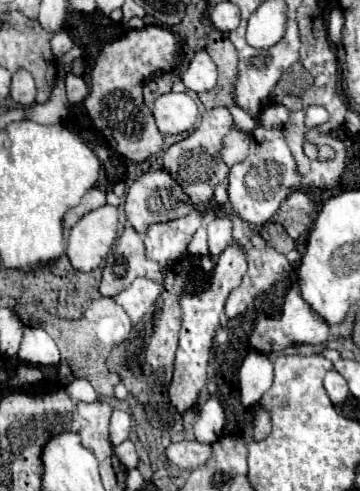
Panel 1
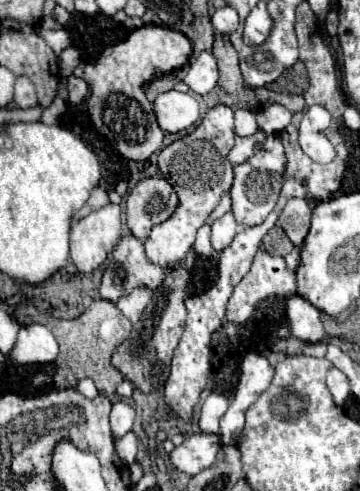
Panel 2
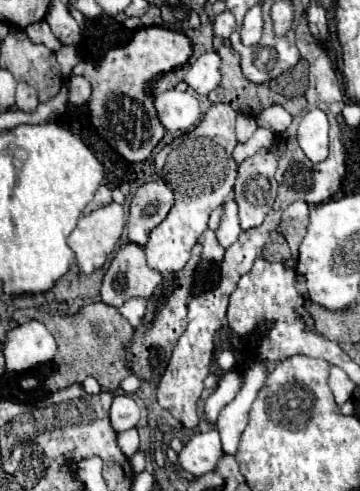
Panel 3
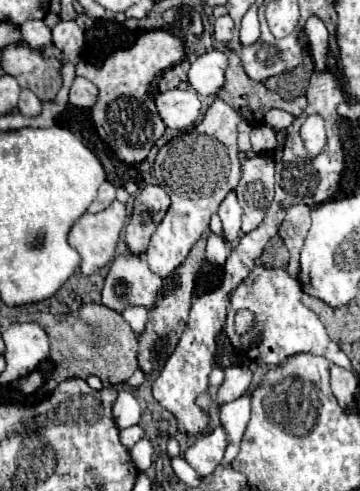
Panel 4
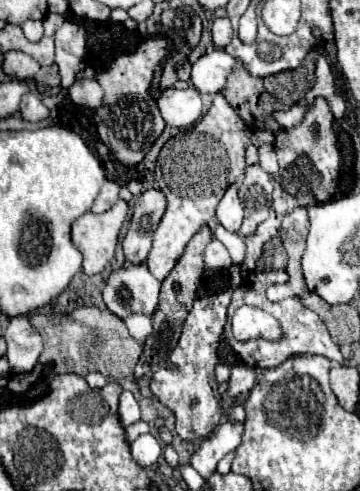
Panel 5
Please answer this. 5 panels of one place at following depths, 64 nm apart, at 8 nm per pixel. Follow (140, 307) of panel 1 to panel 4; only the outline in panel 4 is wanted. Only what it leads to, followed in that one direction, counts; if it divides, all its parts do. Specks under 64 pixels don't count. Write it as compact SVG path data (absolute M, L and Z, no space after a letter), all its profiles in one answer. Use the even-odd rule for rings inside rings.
M132 306L132 308L126 308L126 310L122 312L122 316L124 316L124 320L130 324L130 328L132 328L136 334L140 334L140 332L144 330L144 326L146 326L148 310L146 310L146 308L140 308L140 306Z

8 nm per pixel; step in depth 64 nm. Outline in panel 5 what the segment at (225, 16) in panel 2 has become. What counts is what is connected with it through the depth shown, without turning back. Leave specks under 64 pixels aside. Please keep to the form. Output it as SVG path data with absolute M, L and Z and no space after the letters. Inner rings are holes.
M218 18L218 20L214 20L214 24L212 24L212 42L214 42L214 46L224 48L224 46L230 44L230 40L232 40L230 20L228 20L228 18Z

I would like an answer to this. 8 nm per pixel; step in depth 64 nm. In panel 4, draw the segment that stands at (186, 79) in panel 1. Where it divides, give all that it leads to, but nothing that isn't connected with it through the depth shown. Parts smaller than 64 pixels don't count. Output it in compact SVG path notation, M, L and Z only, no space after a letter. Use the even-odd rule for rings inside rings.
M210 50L210 52L202 54L192 64L192 68L188 72L188 82L198 94L212 96L224 84L224 70L226 70L226 66L228 66L226 54L218 52L218 50Z

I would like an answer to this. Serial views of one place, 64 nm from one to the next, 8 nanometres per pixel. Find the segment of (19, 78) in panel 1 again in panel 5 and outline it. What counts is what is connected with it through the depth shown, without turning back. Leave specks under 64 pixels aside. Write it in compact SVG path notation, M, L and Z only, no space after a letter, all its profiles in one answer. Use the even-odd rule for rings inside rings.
M26 92L22 96L22 102L20 102L20 114L24 120L30 120L30 122L38 122L42 118L48 116L48 108L42 104L40 96L34 94L34 92Z

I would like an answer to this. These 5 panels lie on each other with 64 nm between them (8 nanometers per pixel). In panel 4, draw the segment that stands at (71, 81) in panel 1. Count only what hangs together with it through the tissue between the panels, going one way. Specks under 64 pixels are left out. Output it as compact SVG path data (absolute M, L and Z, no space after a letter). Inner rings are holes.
M82 76L74 78L74 84L70 88L70 104L72 106L90 108L96 102L96 96L98 96L98 88L90 80L86 80Z

